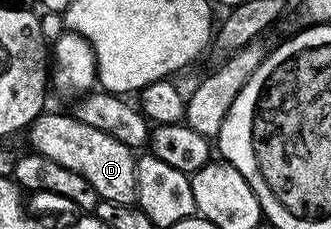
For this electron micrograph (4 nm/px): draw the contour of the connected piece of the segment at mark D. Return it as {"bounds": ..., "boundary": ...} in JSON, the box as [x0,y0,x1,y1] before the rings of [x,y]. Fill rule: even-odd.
{"bounds":[26,111,137,204],"boundary":[[[45,111],[28,126],[26,136],[31,152],[40,153],[46,159],[54,159],[68,170],[82,175],[90,187],[99,195],[101,201],[133,204],[136,200],[136,162],[137,154],[126,143],[118,143],[106,131],[86,127],[74,115]]]}

